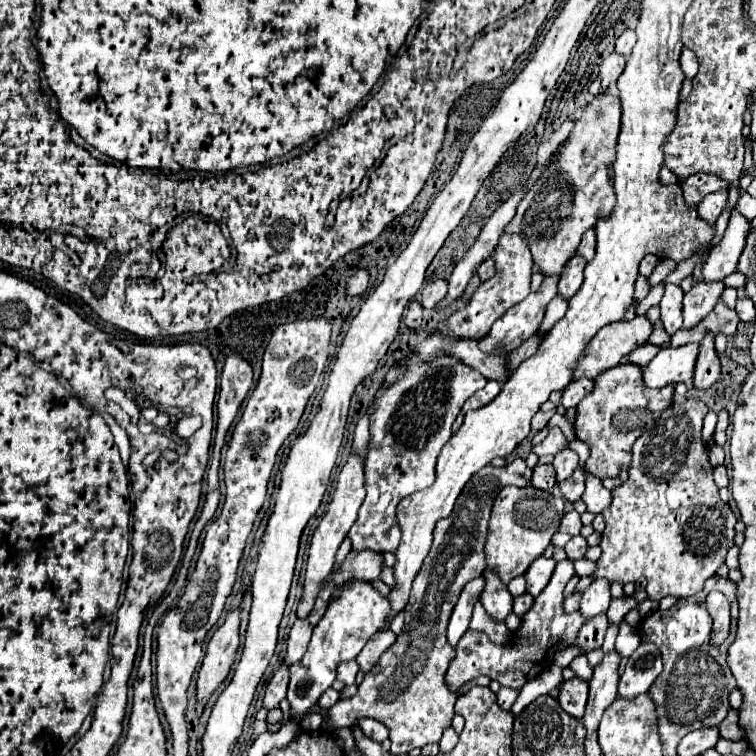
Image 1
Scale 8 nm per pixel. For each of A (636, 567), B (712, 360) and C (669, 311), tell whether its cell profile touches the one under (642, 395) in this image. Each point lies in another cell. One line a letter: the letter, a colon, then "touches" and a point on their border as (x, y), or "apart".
A: touches (643, 434)
B: apart
C: apart

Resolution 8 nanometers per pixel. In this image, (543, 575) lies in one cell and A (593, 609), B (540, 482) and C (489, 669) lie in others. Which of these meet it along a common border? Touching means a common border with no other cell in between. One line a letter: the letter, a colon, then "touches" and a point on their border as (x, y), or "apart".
A: apart
B: apart
C: touches (549, 580)

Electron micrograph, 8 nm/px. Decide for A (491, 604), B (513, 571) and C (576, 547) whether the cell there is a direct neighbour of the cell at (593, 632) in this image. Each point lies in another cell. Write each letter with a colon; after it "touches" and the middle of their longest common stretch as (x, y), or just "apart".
A: apart
B: apart
C: apart

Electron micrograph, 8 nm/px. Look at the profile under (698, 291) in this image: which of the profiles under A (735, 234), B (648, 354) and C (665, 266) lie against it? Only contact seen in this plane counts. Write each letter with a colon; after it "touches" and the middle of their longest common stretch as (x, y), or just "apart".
A: touches (712, 282)
B: apart
C: apart

